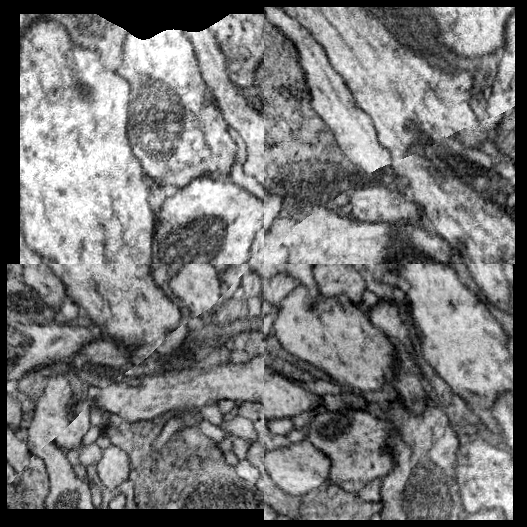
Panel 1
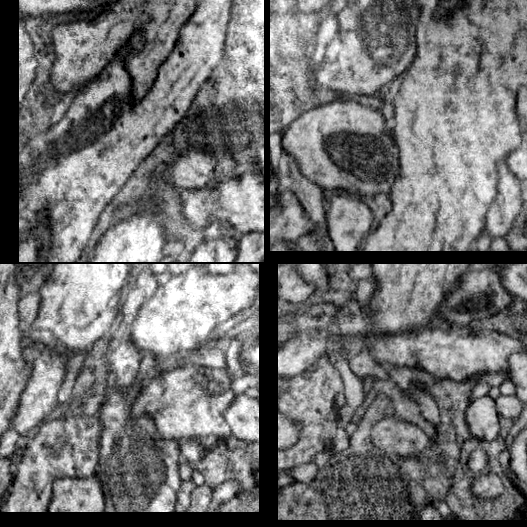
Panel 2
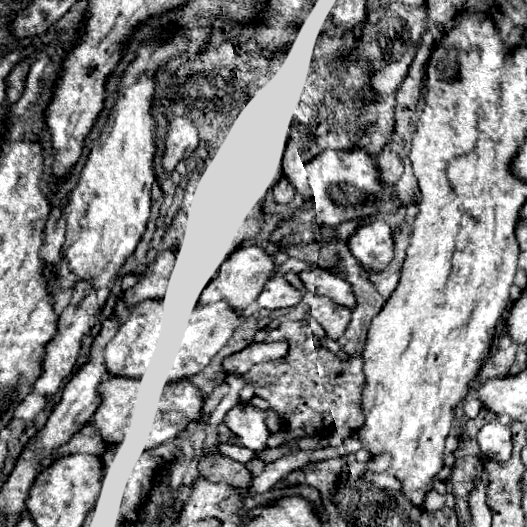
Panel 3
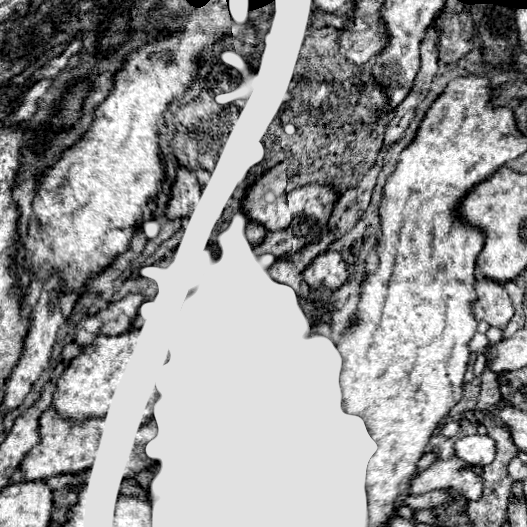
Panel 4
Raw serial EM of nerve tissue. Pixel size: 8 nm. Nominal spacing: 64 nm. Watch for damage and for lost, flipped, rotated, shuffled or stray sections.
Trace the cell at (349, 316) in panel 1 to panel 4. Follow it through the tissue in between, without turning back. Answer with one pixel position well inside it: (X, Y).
(114, 371)

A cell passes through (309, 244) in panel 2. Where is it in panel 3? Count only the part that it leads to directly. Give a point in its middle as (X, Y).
(295, 265)

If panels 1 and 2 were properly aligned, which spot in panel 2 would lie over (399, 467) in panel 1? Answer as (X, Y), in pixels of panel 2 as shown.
(159, 427)

